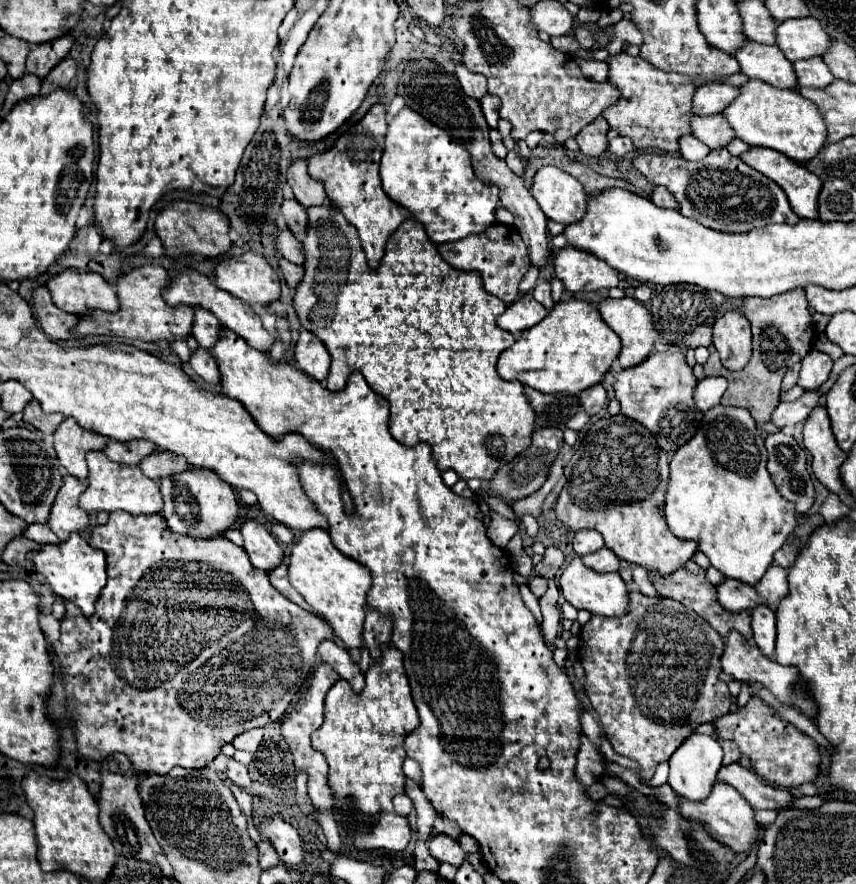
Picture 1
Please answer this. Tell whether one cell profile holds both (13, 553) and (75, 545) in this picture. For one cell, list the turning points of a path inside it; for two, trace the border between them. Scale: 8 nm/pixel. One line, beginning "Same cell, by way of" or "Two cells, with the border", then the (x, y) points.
Two cells, with the border (31, 566), (29, 559), (27, 559), (27, 555), (30, 552), (33, 552), (34, 550), (40, 549), (41, 545)

